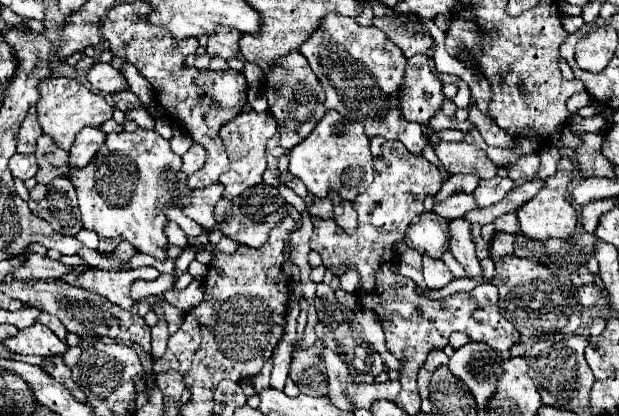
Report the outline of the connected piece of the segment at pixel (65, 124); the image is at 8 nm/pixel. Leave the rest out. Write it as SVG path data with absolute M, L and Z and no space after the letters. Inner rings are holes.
M47 77L45 81L39 83L39 103L37 103L37 113L39 113L39 125L43 127L43 133L53 137L61 149L69 149L73 145L77 133L91 125L99 127L107 119L113 117L113 105L101 95L91 91L89 87L81 85L75 79L65 79L65 77Z

